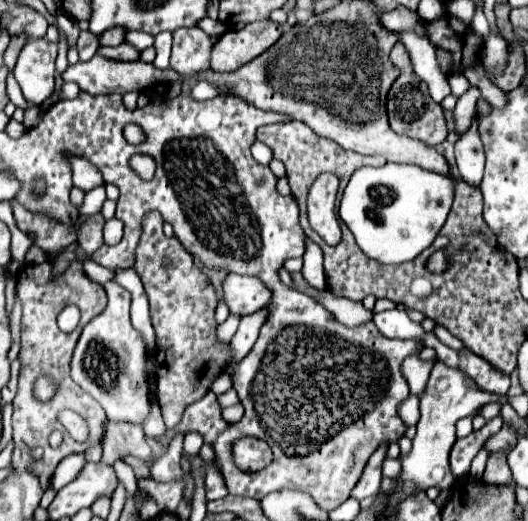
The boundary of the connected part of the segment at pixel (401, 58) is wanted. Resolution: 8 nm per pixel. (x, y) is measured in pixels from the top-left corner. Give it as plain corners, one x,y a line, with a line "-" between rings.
398,42
393,47
390,59
400,69
400,77
392,83
392,87
388,91
388,97
386,97
386,113
388,113
390,127
396,133
412,137
412,139
418,139
418,141
422,141
426,145
432,145
432,143
434,143
434,147
440,145
446,139
446,135
448,135
442,107
430,97
426,83
412,71
412,63
410,63
410,59
408,59
406,49
402,43

